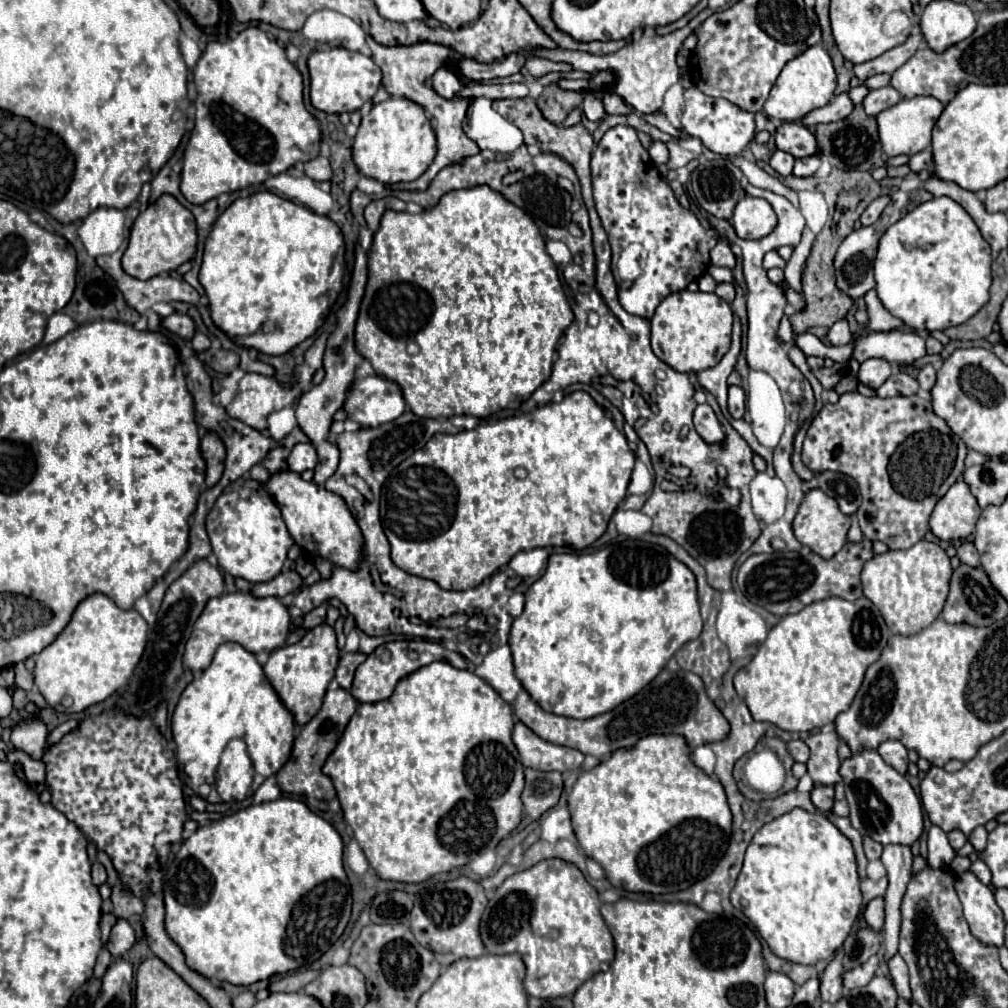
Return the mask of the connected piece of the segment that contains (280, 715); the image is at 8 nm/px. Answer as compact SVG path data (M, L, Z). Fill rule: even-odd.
M237 642L221 644L209 668L183 690L171 730L185 782L195 792L207 782L211 786L207 802L239 802L253 796L287 762L295 740L291 712L279 700L255 656Z

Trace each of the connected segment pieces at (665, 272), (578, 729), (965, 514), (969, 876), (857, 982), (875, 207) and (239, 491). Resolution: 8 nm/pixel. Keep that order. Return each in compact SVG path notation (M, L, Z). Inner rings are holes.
M615 126L605 132L591 156L591 172L597 212L613 248L613 274L619 286L619 302L629 314L651 320L657 306L669 294L685 290L689 282L707 272L711 264L709 250L717 240L707 236L697 216L675 200L665 182L665 174L653 164L633 128ZM635 242L645 250L645 258L639 262L641 276L623 280L617 272L617 260L621 250Z
M663 668L657 678L639 694L619 704L611 712L587 720L575 720L547 712L527 694L527 690L521 690L517 694L513 710L525 726L529 726L537 736L545 738L547 742L569 746L597 758L603 758L605 754L611 754L619 748L631 748L639 738L649 734L681 734L691 748L719 742L729 736L729 722L709 700L703 680L697 674L685 670L669 672L667 668Z
M957 480L945 498L937 502L929 520L929 528L939 540L965 540L973 534L979 514L981 508L969 492L969 486L965 486L963 480Z
M959 872L955 878L955 892L963 904L963 912L971 932L985 944L1003 944L1003 912L995 902L993 890L971 872Z
M873 956L869 958L865 964L857 966L857 970L849 970L843 974L843 986L845 988L859 988L859 986L867 986L871 982L871 978L875 976L875 970L879 966L879 958Z
M881 196L881 198L873 200L873 202L869 204L869 208L863 212L861 224L863 224L863 226L871 226L871 224L881 216L881 212L885 210L887 204L889 204L889 196Z
M239 478L223 490L223 494L207 514L207 532L219 568L235 578L239 576L253 584L269 582L277 574L281 574L287 552L295 544L281 518L279 506L265 490L265 484L251 478Z

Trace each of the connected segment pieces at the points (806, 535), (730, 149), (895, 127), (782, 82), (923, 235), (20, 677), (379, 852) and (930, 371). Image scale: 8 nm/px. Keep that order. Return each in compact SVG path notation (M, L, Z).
M811 490L805 500L799 506L799 512L793 520L793 532L795 538L803 544L809 546L815 554L819 554L821 558L829 560L833 558L845 544L847 544L847 532L849 532L849 516L841 514L837 502L833 502L833 498L829 498L827 494L823 494L821 490Z
M695 86L685 90L685 114L681 124L689 136L699 138L711 152L725 156L735 156L743 152L755 136L755 120L751 112L741 110L739 106L731 104L725 98L711 98L701 90L697 90Z
M921 96L921 98L911 98L911 100L901 100L899 104L891 106L889 110L883 110L877 116L877 124L879 124L879 140L883 146L883 152L887 156L899 156L899 154L907 154L913 156L925 148L931 146L931 130L937 122L937 118L943 112L943 104L937 102L935 98L929 96Z
M815 44L785 64L785 68L781 70L781 74L765 102L765 114L769 118L777 118L777 120L799 122L809 112L829 104L829 100L833 98L835 86L837 86L837 76L833 70L831 56L827 54L827 50L821 44Z
M933 198L929 202L919 204L913 212L909 212L905 218L901 218L899 222L895 222L881 238L879 242L879 250L877 250L877 258L875 258L875 282L877 282L877 294L883 302L883 306L897 318L901 318L905 322L905 326L913 328L913 330L945 330L949 326L959 326L963 322L967 322L973 314L977 314L977 310L981 310L981 306L985 306L985 302L989 302L989 288L991 288L991 248L985 242L985 238L981 236L979 228L975 226L975 222L971 220L971 216L951 198Z
M19 662L15 666L15 684L21 688L21 690L31 690L33 688L33 674L27 672L25 664Z
M433 662L429 666L423 666L417 672L405 676L397 684L391 698L357 706L337 748L327 758L323 772L331 778L343 808L343 818L351 826L355 840L359 842L363 854L367 856L367 862L371 864L371 868L377 872L379 878L393 880L393 882L407 882L407 884L425 882L439 872L449 872L453 868L465 866L467 862L471 862L471 858L479 856L487 846L493 850L507 834L511 834L519 826L523 814L521 792L525 786L525 774L523 774L523 764L519 760L519 752L511 740L511 732L513 732L511 706L483 678L479 678L469 670L459 670L455 666L449 666L449 662Z
M925 364L925 366L919 370L917 380L919 380L919 386L921 386L923 390L931 390L931 386L935 384L935 368L933 368L931 364Z

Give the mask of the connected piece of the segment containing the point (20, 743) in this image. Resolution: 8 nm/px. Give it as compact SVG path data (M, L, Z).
M27 720L13 730L11 742L17 750L27 752L33 760L41 760L41 754L47 748L47 734L49 732L41 720Z

